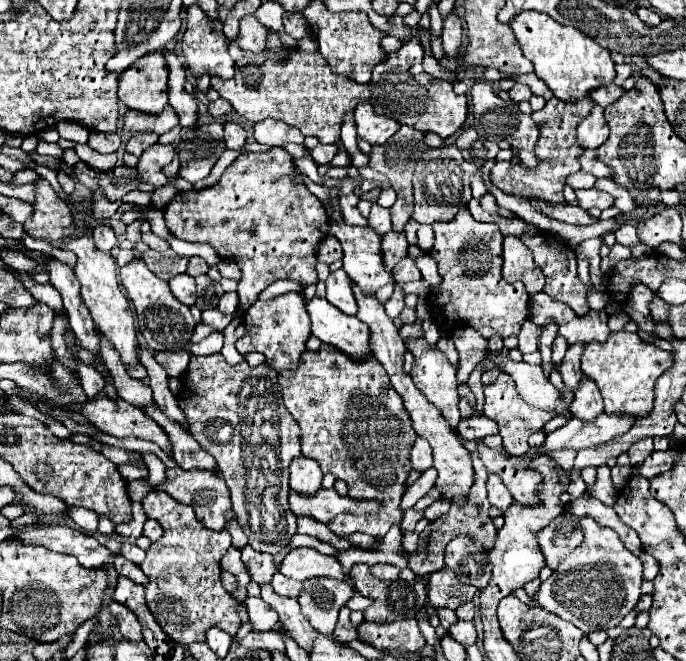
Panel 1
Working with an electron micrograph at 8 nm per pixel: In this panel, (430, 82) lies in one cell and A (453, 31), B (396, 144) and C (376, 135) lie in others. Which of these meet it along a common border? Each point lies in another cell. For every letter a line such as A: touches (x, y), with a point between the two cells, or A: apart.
A: apart
B: touches (413, 128)
C: touches (384, 114)

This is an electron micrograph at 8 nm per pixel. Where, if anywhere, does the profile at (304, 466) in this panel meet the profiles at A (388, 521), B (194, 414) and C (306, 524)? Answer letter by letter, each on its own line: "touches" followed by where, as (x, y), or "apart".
A: touches (316, 462)
B: touches (288, 470)
C: apart

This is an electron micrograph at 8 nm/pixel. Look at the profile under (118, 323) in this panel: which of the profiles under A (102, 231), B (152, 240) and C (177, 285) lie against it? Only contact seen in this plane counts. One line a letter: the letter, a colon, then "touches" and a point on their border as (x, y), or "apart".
A: touches (96, 245)
B: apart
C: apart

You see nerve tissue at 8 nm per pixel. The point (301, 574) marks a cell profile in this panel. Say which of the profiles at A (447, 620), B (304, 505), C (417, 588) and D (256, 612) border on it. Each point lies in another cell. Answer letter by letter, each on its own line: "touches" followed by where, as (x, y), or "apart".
A: apart
B: apart
C: touches (354, 578)
D: apart

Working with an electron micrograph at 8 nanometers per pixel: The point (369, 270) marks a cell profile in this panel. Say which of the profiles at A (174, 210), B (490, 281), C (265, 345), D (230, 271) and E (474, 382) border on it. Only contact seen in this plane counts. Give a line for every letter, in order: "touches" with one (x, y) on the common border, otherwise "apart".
A: touches (329, 226)
B: apart
C: apart
D: apart
E: apart

